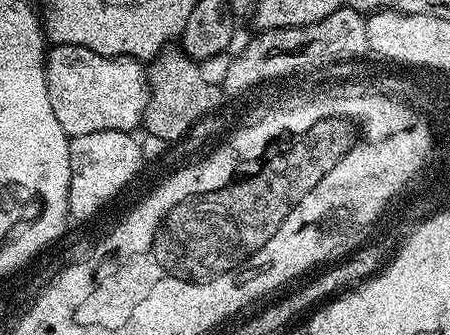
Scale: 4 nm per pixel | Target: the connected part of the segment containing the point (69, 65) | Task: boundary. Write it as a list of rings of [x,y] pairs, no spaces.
[[[51,45],[46,56],[48,98],[52,100],[52,112],[56,112],[60,128],[64,128],[70,138],[105,130],[134,132],[134,122],[138,121],[138,115],[142,114],[143,102],[146,102],[146,88],[142,85],[141,76],[143,70],[143,63],[136,58],[109,58],[107,54],[92,52],[83,46]]]

